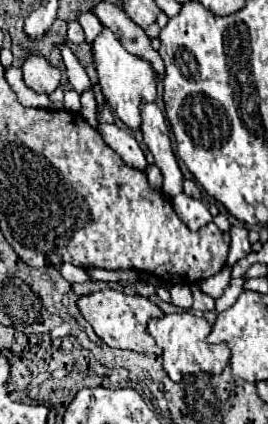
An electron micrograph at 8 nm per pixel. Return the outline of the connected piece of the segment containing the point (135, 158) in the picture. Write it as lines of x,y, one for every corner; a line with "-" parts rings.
98,121
98,133
124,159
126,165
130,165
134,169
140,169
140,171
144,171
148,167
144,151
140,149
138,141
136,141
129,131
124,131
124,129
120,129
116,125
110,125
110,123

